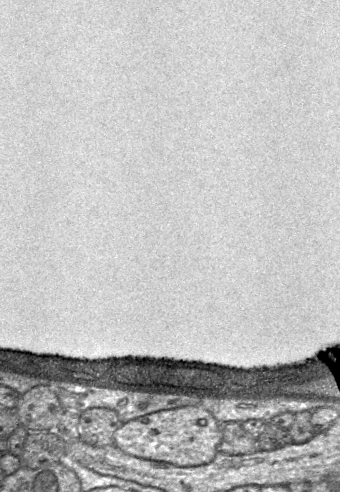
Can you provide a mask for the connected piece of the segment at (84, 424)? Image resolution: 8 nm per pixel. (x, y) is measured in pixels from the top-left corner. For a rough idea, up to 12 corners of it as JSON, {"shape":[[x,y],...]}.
{"shape":[[115,411],[80,414],[79,438],[110,446],[121,424]]}

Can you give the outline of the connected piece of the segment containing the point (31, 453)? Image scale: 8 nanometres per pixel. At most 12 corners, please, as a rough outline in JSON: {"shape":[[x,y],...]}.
{"shape":[[56,431],[30,432],[20,458],[37,469],[60,462],[66,442]]}

